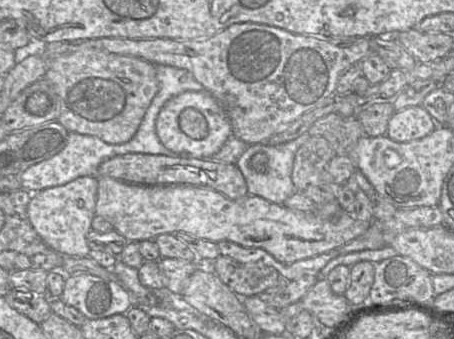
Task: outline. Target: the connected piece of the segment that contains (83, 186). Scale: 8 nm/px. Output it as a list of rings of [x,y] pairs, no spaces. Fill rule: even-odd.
[[[82,176],[64,185],[32,192],[27,206],[29,220],[41,239],[63,256],[87,257],[90,247],[87,234],[92,229],[95,215],[98,179],[96,176]]]

